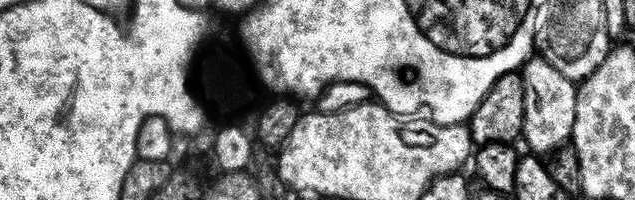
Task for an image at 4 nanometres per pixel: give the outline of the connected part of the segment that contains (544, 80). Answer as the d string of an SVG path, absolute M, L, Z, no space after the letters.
M541 56L527 62L523 76L529 91L530 105L538 107L537 110L528 109L523 138L534 153L546 156L545 154L561 147L566 141L568 143L574 137L578 87L556 65L553 67L547 64Z

